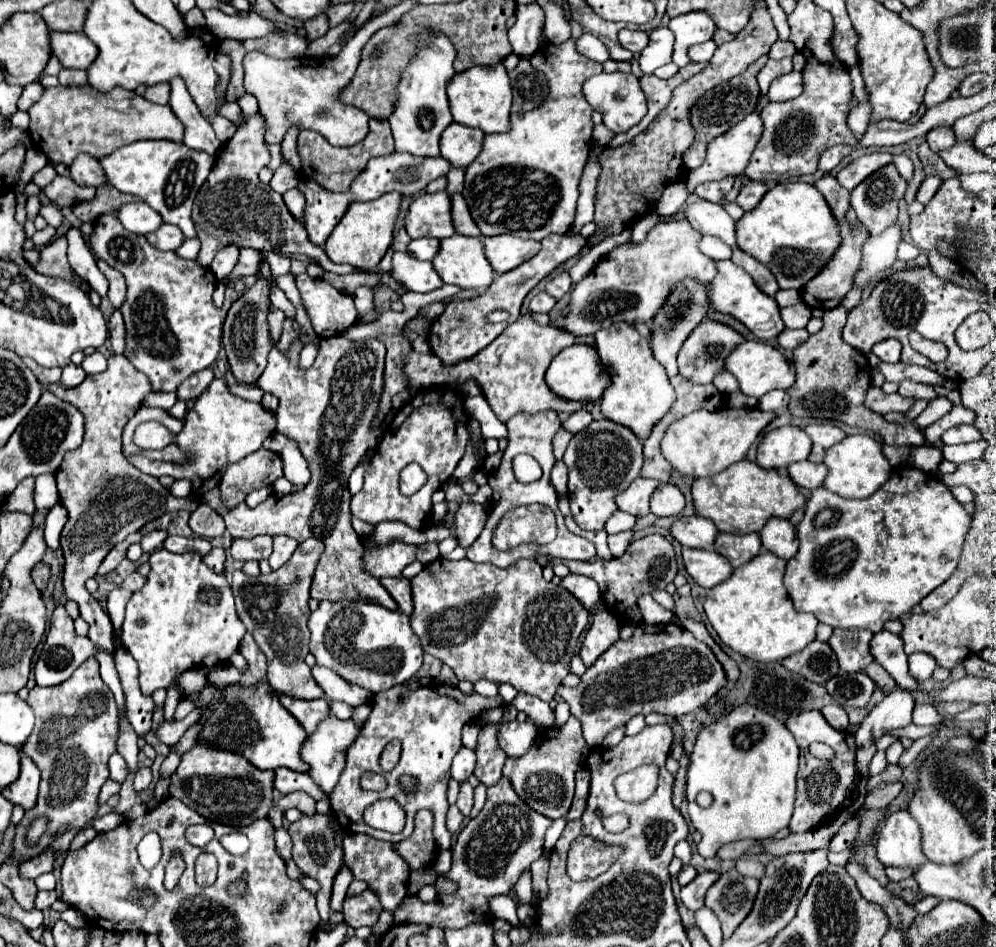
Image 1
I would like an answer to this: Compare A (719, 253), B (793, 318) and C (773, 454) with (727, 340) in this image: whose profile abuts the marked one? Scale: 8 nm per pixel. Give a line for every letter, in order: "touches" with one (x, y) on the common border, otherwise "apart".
A: apart
B: apart
C: apart

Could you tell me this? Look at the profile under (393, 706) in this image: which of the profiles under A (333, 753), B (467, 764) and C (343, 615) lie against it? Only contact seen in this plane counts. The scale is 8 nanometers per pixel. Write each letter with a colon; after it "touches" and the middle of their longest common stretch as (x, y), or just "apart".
A: touches (345, 760)
B: touches (451, 763)
C: touches (390, 687)

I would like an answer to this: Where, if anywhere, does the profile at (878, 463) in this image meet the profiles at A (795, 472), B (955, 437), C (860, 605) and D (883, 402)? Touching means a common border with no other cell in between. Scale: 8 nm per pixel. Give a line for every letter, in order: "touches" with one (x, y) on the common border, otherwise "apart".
A: touches (826, 474)
B: apart
C: touches (857, 498)
D: apart

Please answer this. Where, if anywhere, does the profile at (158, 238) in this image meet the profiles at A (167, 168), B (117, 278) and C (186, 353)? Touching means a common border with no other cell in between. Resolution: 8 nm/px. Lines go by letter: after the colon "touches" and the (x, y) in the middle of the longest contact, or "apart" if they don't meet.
A: touches (177, 226)
B: apart
C: touches (157, 247)

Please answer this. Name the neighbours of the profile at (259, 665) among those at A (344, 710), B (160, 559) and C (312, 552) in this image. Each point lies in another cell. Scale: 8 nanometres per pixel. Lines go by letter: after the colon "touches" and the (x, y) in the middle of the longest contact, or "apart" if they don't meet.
A: apart
B: touches (241, 641)
C: touches (261, 650)

